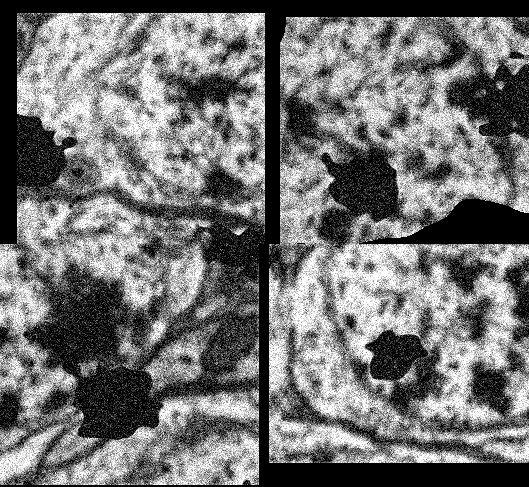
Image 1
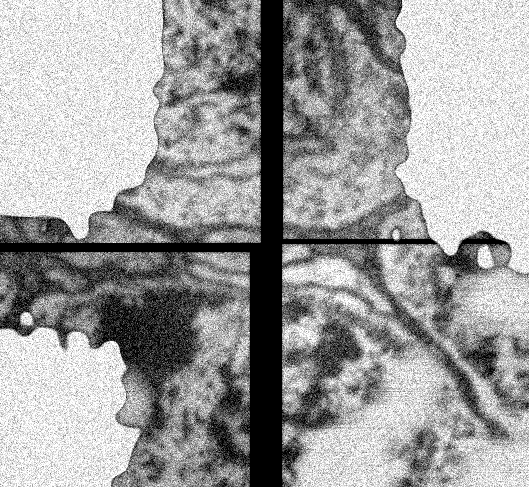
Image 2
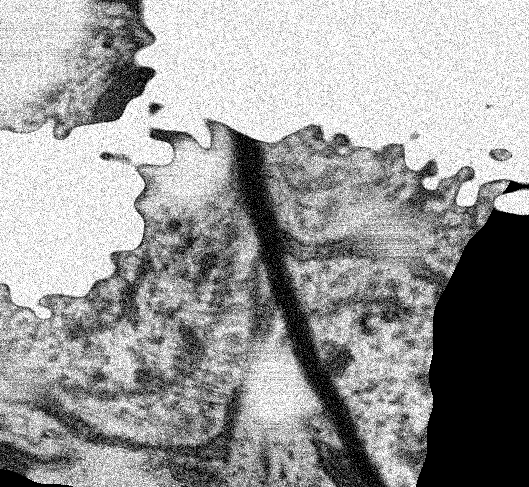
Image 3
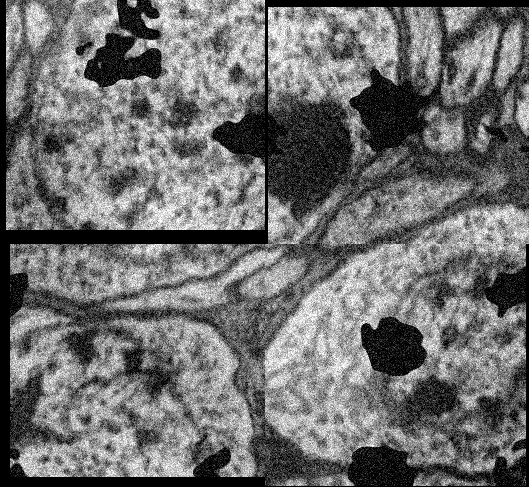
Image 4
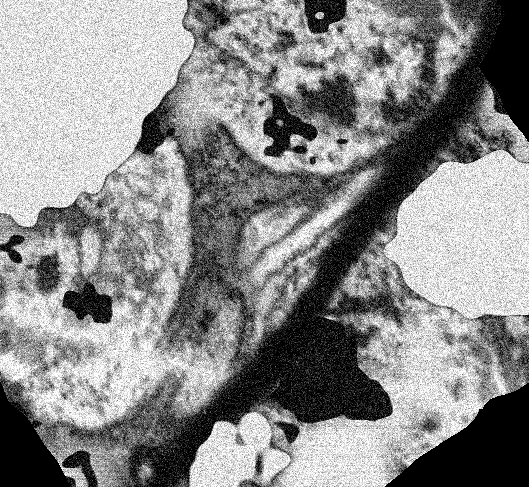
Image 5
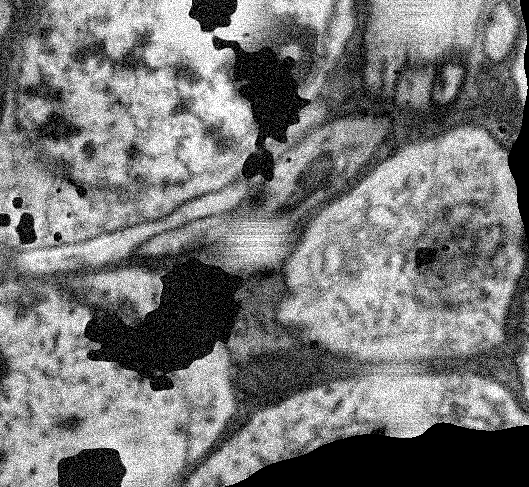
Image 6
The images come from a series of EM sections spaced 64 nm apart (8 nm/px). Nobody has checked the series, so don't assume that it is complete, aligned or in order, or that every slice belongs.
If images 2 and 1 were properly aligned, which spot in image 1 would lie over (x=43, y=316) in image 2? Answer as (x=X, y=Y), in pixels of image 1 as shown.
(x=179, y=278)

